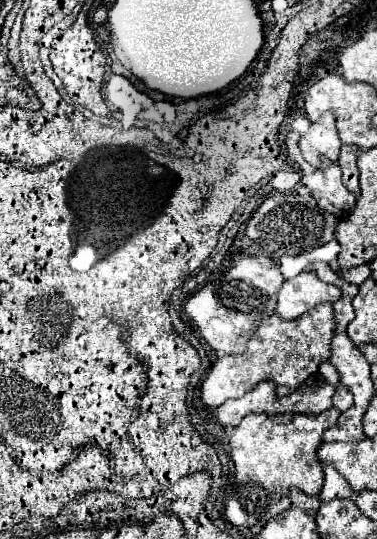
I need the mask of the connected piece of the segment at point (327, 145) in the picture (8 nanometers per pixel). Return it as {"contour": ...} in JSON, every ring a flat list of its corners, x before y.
{"contour":[[325,112,317,122,311,124,307,134,299,138,299,148,303,152,303,158,315,168,321,164,319,162,321,154,325,154,331,162,337,162,341,140,337,136,333,112]]}

